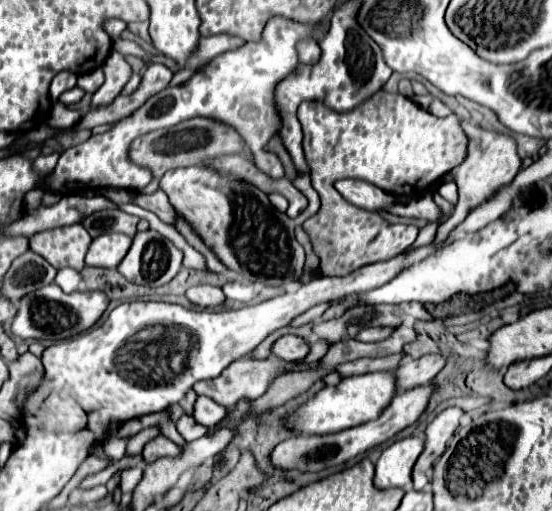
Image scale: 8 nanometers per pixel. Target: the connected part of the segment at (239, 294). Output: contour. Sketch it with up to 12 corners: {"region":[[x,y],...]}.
{"region":[[226,282],[224,294],[248,302],[248,288],[240,282]]}

